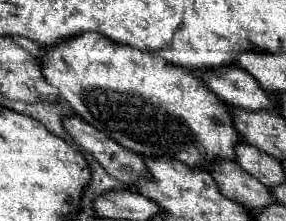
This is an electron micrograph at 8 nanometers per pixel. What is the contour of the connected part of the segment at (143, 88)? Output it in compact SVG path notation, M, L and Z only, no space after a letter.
M83 32L79 36L73 36L73 38L67 38L63 42L57 42L55 46L45 46L43 48L43 54L39 56L39 66L41 66L41 72L43 72L43 78L55 86L61 94L61 100L67 102L75 114L79 114L85 122L89 122L91 126L103 130L103 134L107 134L109 138L113 138L115 142L119 142L123 148L127 150L135 150L137 154L167 154L167 156L173 156L181 162L187 162L191 166L201 166L207 158L207 162L215 160L215 158L225 158L225 160L233 160L235 158L235 144L241 140L239 134L235 132L233 124L231 124L231 116L227 112L227 104L221 102L215 94L211 94L203 82L199 78L195 78L187 68L181 68L181 66L175 66L175 64L169 64L167 60L163 58L153 58L151 54L147 52L141 52L137 48L131 48L131 46L125 46L125 44L117 44L117 42L111 42L109 38L103 38L103 34L97 34L97 32Z

